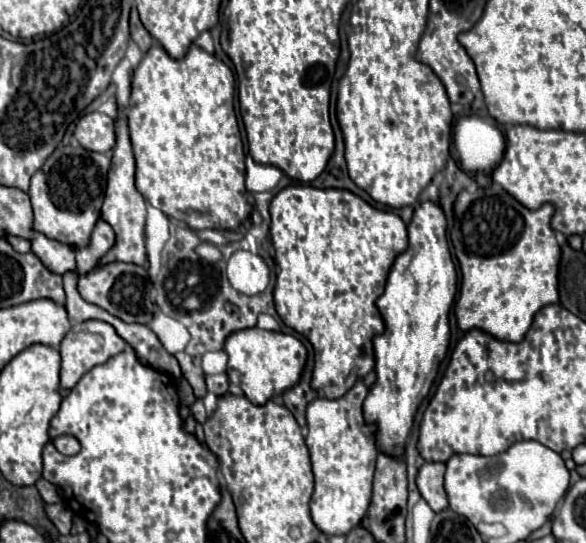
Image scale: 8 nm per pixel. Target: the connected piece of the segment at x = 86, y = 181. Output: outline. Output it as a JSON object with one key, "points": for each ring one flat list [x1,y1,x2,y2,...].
{"points":[[79,145,57,147,49,155,45,165,31,177,29,199,31,199,31,207,33,207,33,229,43,233,49,239,67,243,69,247,89,245,91,231,93,231,93,227,95,227,95,223,99,221,99,215,101,215,101,203,103,203,105,185,107,185,107,169,109,169,109,155,93,153,93,151,87,151]]}

